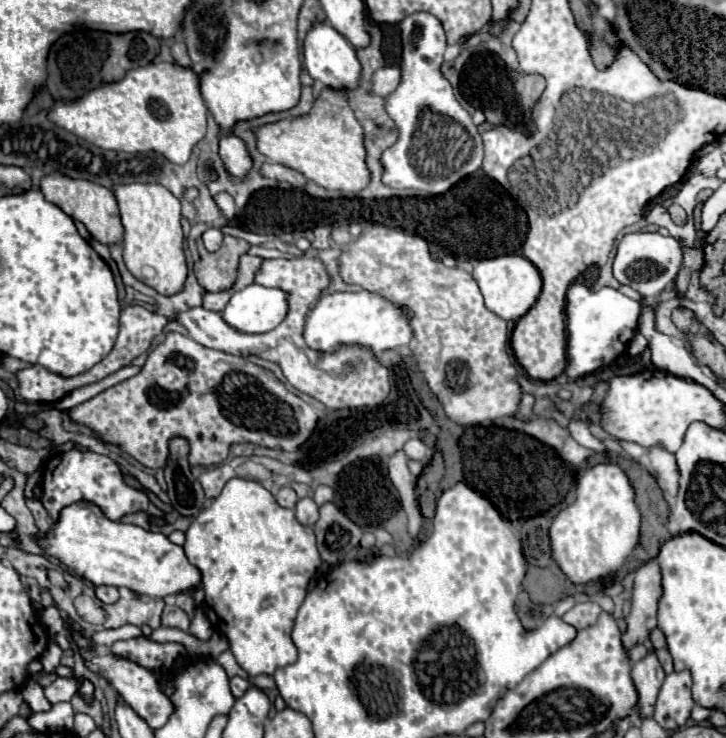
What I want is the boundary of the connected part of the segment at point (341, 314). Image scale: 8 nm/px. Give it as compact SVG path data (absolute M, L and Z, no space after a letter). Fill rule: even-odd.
M339 291L319 297L315 309L307 313L305 341L311 349L333 353L339 345L367 345L375 353L403 347L413 339L413 311L407 305L395 305L373 291Z

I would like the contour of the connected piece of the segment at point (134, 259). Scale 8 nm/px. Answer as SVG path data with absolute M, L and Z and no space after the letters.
M131 183L113 189L121 223L125 227L123 259L127 269L145 285L153 287L161 295L177 295L185 287L187 261L183 251L183 227L181 227L181 203L163 185Z

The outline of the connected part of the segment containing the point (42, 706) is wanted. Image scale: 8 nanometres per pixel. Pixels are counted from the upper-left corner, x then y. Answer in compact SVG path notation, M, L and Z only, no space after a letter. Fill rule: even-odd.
M29 679L29 685L25 685L25 687L21 689L21 693L23 693L25 705L27 705L31 711L37 713L37 711L49 711L49 709L51 709L51 703L45 699L43 689L39 687L37 681Z

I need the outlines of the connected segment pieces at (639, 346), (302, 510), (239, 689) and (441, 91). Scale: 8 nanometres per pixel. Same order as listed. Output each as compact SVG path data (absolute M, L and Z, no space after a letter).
M635 333L635 337L633 337L631 343L629 343L629 355L631 355L631 357L637 357L637 355L641 355L645 349L647 349L647 339L645 339L641 333Z
M311 497L299 499L295 513L297 513L297 521L303 525L315 525L319 519L319 507L315 505L315 501Z
M231 677L231 693L233 697L243 697L243 693L249 689L249 681L247 679L241 679L241 677Z
M413 13L399 27L403 39L403 75L395 93L385 99L399 139L381 157L383 181L389 187L413 187L429 195L439 195L481 167L483 143L471 115L457 103L449 81L439 71L447 47L443 27L437 27L437 19L429 13Z

